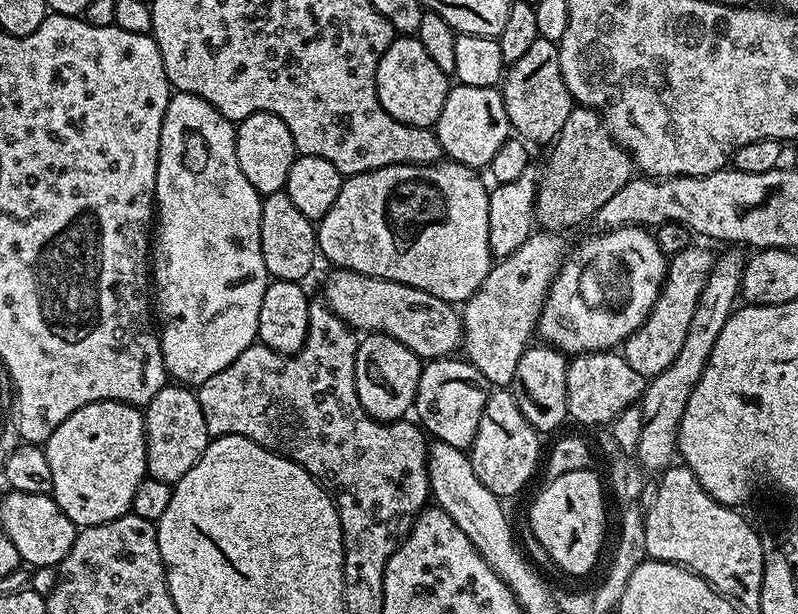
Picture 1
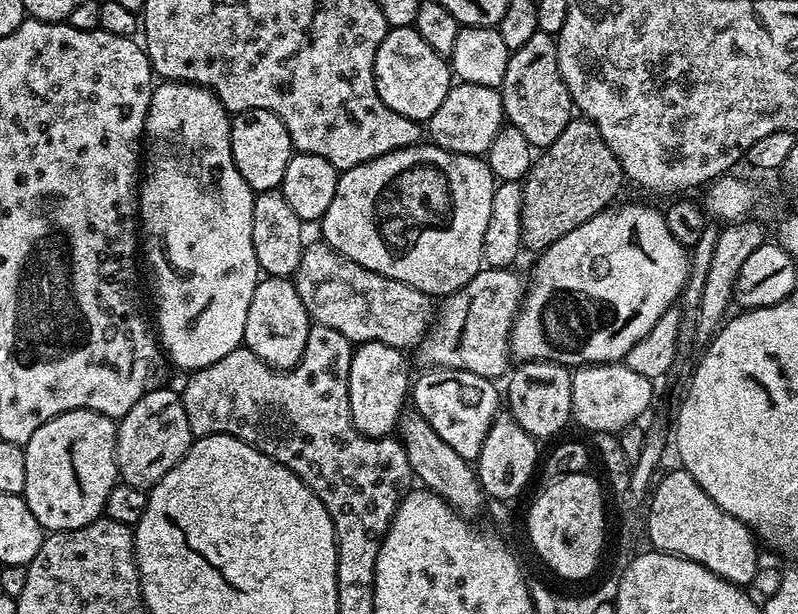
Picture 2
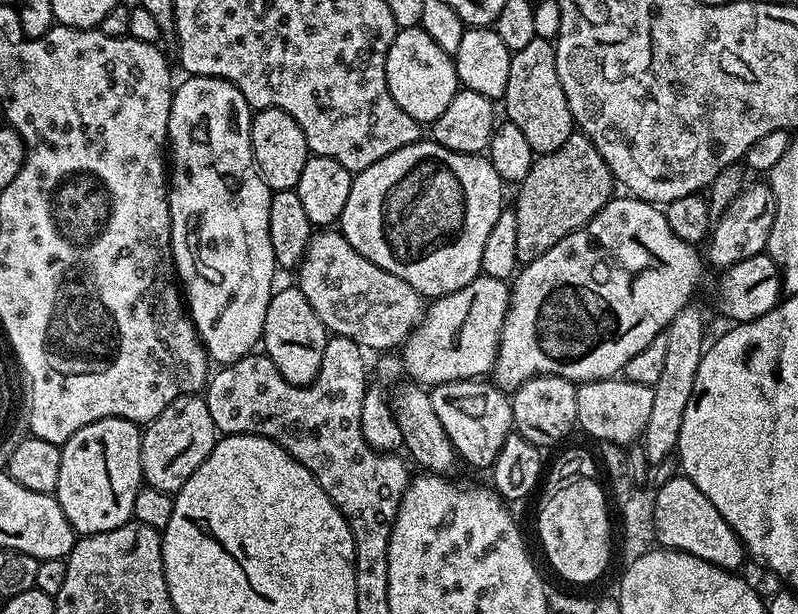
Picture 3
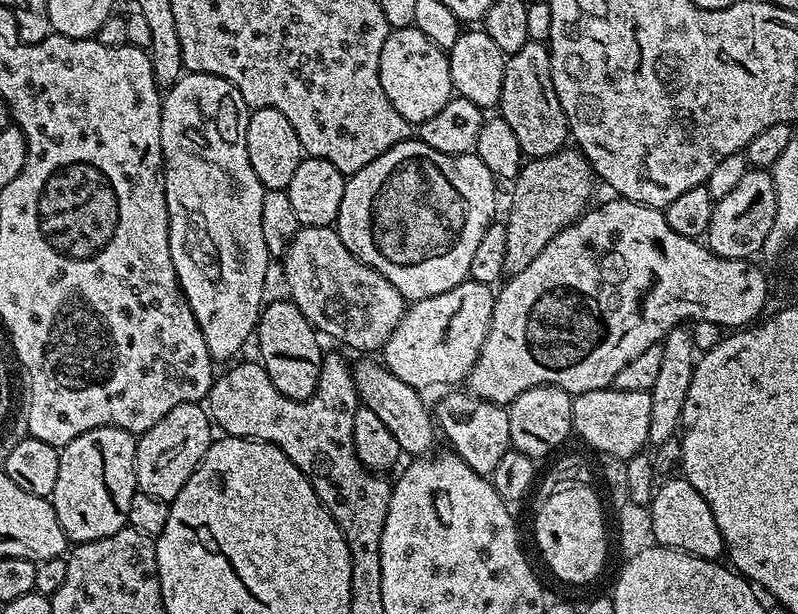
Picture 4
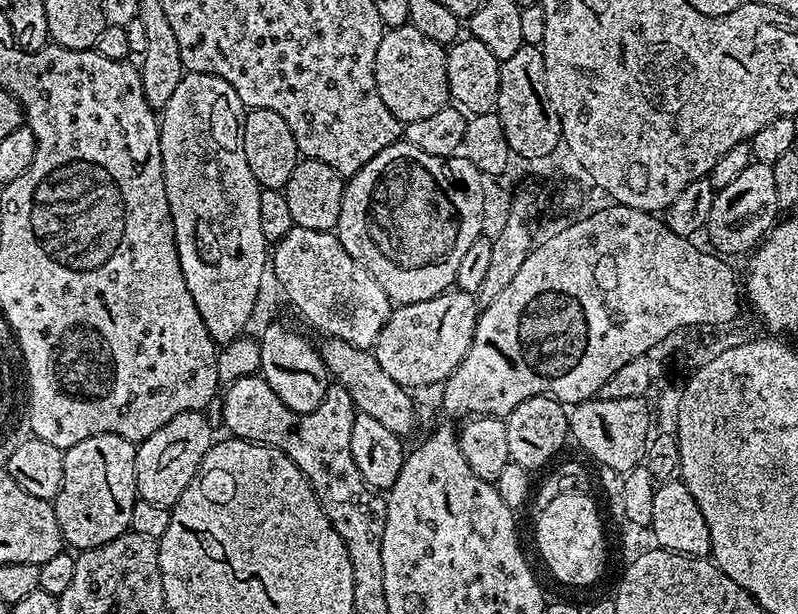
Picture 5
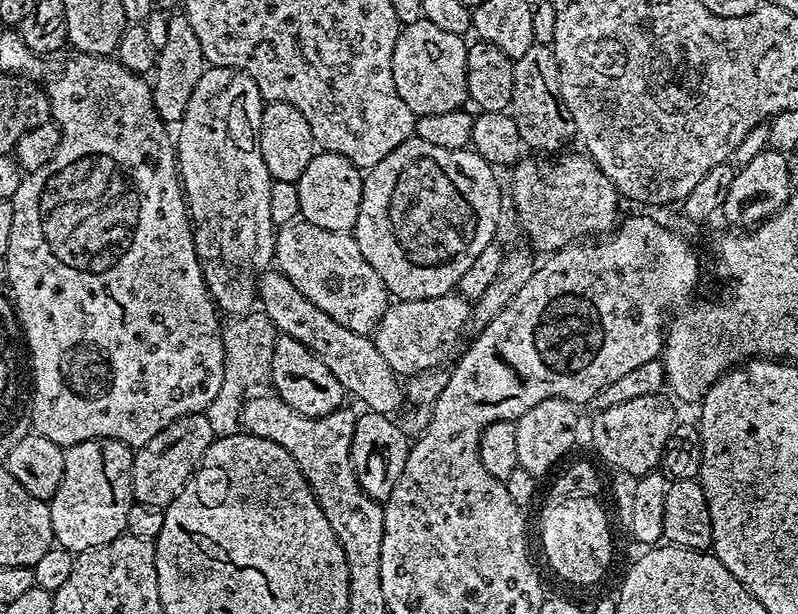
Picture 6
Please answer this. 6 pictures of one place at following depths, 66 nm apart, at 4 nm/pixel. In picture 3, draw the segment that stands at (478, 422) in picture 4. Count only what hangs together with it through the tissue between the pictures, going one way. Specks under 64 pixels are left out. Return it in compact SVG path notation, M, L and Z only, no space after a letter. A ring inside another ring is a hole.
M452 380L433 385L429 391L431 408L438 415L457 455L474 466L491 467L507 435L511 433L512 403L495 385L484 380Z

